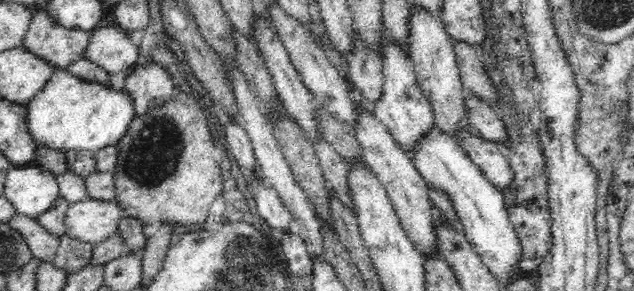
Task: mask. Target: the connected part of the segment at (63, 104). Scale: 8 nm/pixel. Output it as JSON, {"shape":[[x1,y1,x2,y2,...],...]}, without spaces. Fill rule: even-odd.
{"shape":[[59,70,50,82,26,104,27,125,35,144,59,152,70,150,99,151,109,145,117,145,129,129,136,116,134,98,125,89,115,90,111,85,102,85,94,81,83,80,73,76,67,70]]}

